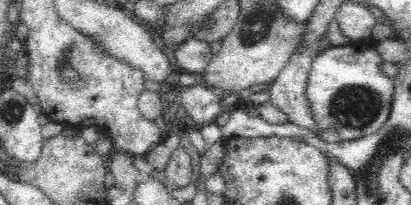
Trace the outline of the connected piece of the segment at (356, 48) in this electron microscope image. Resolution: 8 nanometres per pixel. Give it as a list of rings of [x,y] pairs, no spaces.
[[[371,41],[359,45],[348,43],[344,46],[331,46],[315,56],[307,79],[306,97],[310,113],[321,129],[334,129],[343,140],[354,141],[376,133],[386,123],[395,87],[393,78],[382,73],[383,62]]]

